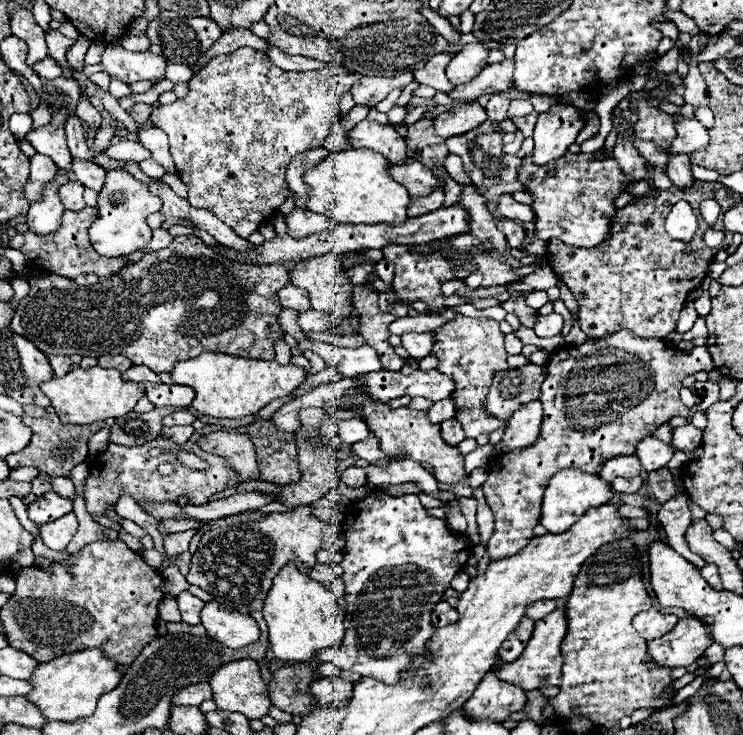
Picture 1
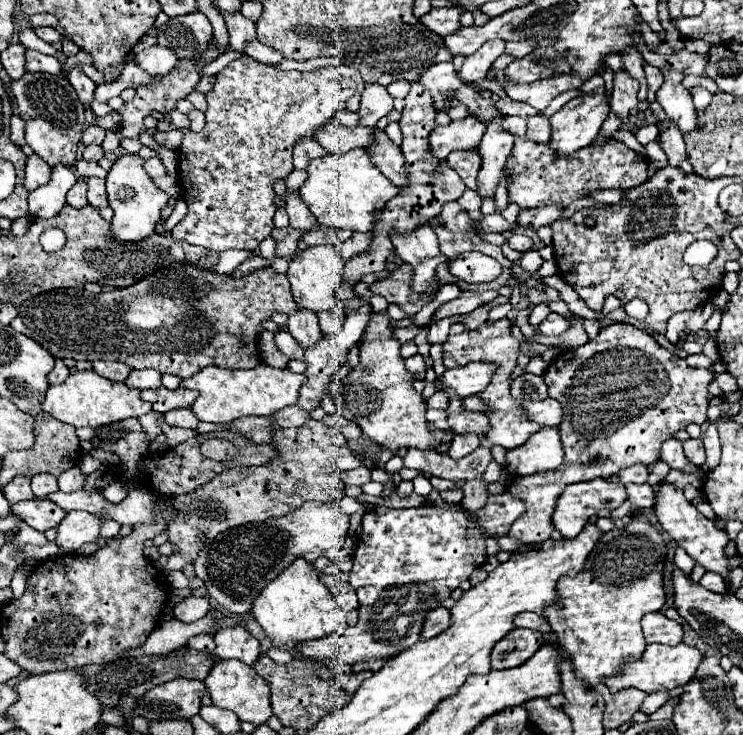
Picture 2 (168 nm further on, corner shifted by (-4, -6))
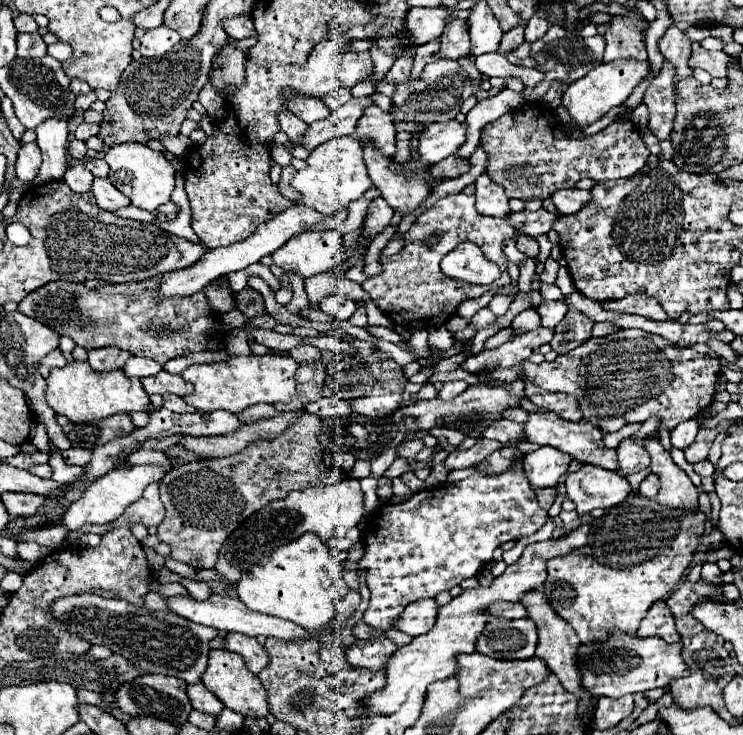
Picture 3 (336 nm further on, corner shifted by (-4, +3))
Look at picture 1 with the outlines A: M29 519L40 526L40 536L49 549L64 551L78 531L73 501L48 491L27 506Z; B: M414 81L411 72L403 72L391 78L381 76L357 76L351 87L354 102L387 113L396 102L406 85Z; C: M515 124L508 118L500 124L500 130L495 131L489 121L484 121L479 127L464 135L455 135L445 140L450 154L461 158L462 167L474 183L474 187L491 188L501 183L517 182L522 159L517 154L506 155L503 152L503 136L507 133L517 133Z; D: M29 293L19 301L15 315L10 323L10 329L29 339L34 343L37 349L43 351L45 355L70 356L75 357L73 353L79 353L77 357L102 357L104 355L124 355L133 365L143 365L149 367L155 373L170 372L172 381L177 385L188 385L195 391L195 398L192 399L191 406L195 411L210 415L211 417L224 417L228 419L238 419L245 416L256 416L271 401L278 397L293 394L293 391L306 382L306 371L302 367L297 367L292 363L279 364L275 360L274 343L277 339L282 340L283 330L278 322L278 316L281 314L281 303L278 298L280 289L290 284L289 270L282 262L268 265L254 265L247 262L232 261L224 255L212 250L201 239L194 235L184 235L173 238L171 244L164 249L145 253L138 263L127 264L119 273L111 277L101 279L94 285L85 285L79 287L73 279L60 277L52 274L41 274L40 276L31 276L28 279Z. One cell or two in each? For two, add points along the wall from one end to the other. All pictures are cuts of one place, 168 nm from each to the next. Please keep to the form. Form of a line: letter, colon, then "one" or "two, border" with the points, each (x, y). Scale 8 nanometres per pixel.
A: two, border (73, 511), (71, 510), (40, 526)
B: two, border (402, 88), (397, 86), (374, 106)
C: one
D: two, border (274, 360), (205, 351), (197, 356), (180, 360), (169, 371)

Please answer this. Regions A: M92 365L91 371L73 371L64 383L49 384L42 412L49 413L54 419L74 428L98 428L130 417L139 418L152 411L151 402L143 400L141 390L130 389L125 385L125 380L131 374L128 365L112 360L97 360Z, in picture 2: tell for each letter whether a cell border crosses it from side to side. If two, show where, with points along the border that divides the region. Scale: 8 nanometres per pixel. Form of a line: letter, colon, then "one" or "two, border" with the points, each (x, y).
A: two, border (93, 370), (113, 381), (124, 382)

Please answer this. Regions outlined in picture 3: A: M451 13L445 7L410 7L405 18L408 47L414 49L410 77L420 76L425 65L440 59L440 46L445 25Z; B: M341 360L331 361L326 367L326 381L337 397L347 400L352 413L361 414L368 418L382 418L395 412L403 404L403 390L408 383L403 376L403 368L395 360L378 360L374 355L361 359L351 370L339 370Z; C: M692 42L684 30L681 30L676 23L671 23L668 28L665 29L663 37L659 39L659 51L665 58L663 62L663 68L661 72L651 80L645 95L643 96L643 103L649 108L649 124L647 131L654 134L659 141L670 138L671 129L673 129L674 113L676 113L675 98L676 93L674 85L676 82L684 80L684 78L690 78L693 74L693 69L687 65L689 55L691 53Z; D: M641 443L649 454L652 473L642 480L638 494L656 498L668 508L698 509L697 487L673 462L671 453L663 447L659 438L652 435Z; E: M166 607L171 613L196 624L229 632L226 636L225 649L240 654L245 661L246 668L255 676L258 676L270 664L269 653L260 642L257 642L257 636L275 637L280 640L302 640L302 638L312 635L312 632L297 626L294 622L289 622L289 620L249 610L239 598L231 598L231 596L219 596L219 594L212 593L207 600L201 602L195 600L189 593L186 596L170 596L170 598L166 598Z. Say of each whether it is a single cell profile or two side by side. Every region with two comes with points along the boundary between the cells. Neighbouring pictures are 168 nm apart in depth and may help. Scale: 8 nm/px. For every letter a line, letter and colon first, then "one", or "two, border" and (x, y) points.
A: two, border (441, 36), (439, 35), (435, 39), (418, 45), (414, 49)
B: one
C: two, border (665, 59), (675, 69), (674, 83)
D: two, border (652, 473), (659, 481), (656, 497)
E: two, border (229, 633), (238, 632), (255, 637)

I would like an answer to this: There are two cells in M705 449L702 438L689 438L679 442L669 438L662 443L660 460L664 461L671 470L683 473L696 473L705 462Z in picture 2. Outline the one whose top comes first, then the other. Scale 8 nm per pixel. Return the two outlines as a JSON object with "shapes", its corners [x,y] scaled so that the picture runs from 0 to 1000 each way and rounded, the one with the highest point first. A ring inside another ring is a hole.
{"shapes":[[[[900,596],[891,603],[888,626],[894,627],[903,639],[919,641],[919,644],[937,644],[939,637],[927,629],[919,612],[918,601]]],[[[927,596],[923,600],[918,600],[918,607],[923,622],[927,623],[927,629],[942,637],[950,622],[946,597]]]]}

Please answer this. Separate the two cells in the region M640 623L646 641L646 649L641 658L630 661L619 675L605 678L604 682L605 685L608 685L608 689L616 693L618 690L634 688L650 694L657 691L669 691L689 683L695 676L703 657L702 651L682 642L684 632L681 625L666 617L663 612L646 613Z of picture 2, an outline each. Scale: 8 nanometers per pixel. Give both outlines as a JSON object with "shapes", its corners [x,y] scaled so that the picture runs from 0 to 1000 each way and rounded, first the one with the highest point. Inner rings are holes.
{"shapes":[[[[892,833],[869,834],[861,848],[869,875],[892,875],[898,879],[918,875],[919,854],[911,845],[896,839]]],[[[921,873],[907,879],[898,879],[892,875],[869,875],[869,883],[863,895],[848,899],[833,918],[814,922],[813,928],[825,943],[845,936],[860,937],[872,944],[900,940],[927,929],[935,920],[943,898],[946,898],[945,886]]]]}

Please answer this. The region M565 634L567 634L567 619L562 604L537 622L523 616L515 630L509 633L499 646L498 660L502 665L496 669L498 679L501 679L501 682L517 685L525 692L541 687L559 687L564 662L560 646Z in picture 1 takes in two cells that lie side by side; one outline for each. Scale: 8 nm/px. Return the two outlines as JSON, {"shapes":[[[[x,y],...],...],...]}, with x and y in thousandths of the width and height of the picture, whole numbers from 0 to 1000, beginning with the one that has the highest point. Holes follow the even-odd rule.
{"shapes":[[[[752,822],[747,831],[720,846],[713,875],[707,880],[700,895],[689,902],[678,902],[668,910],[670,924],[674,924],[674,928],[696,932],[707,941],[728,935],[752,935],[759,901],[754,879],[760,863],[763,863],[763,842],[759,824]]],[[[705,839],[699,844],[699,849],[693,853],[680,872],[674,875],[670,883],[670,898],[678,902],[689,902],[693,897],[700,895],[707,884],[707,880],[713,875],[716,861],[720,853],[720,846]]]]}

